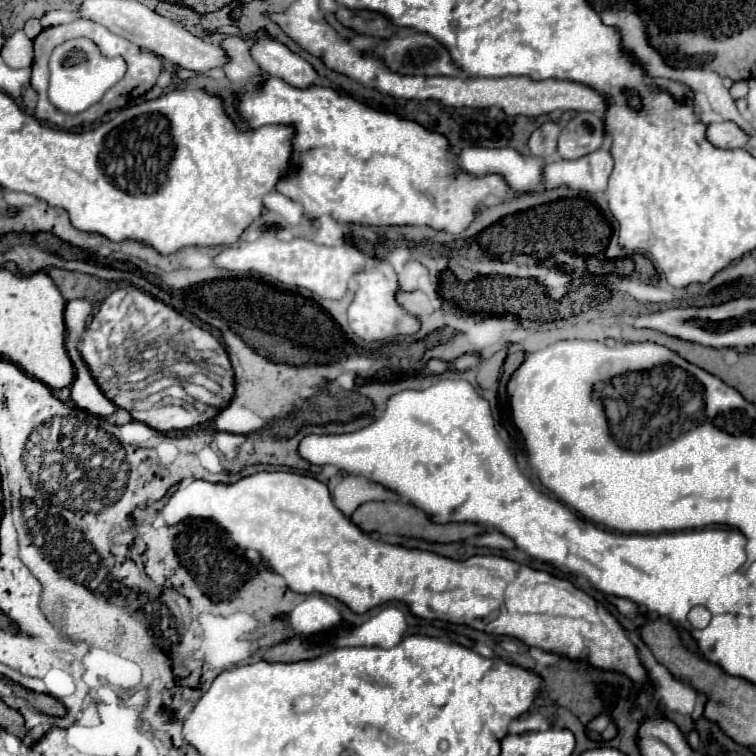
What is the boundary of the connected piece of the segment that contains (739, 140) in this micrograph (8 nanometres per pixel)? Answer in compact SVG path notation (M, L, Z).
M724 121L724 123L710 123L706 137L712 145L722 147L722 149L740 149L748 143L750 135L740 129L736 123L732 121Z

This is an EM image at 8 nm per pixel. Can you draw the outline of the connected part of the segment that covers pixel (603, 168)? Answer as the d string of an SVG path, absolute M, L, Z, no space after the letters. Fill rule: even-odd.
M608 141L590 155L584 155L574 161L552 161L544 165L544 191L568 187L584 193L600 193L606 189L612 157L608 151Z

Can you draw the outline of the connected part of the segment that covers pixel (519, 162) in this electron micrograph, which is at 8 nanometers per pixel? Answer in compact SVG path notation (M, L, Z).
M510 147L464 149L456 163L470 175L500 173L512 191L538 191L542 181L542 159L524 157Z

